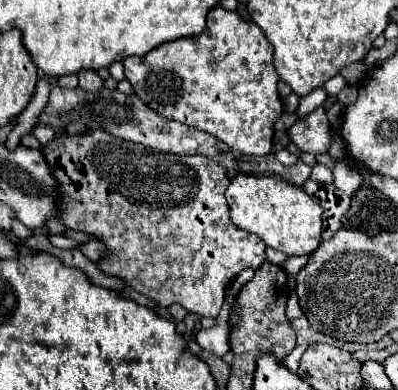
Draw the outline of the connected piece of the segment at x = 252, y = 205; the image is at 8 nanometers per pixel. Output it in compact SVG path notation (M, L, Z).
M239 174L225 190L225 198L231 222L249 234L257 234L269 248L275 248L287 256L303 256L315 252L321 244L323 210L303 188L291 186L277 178Z

